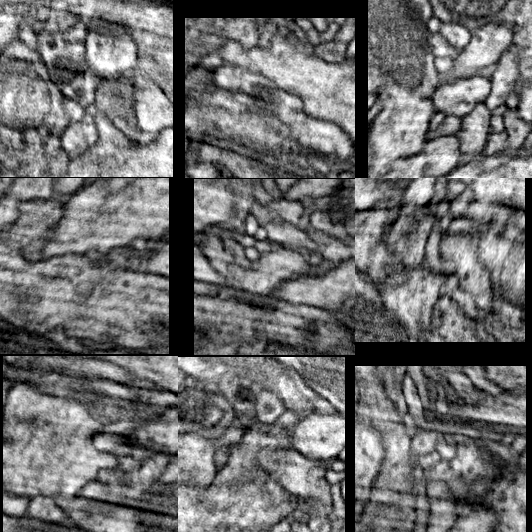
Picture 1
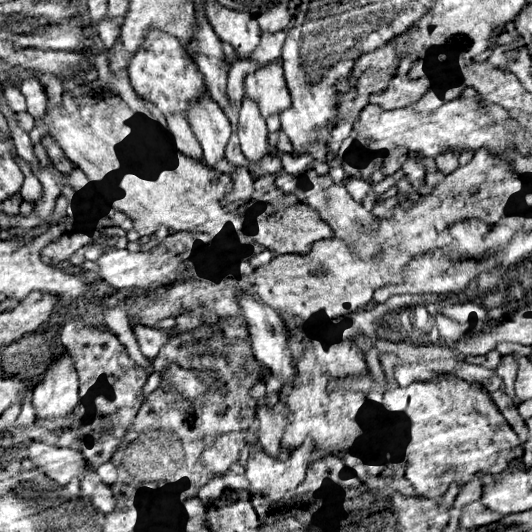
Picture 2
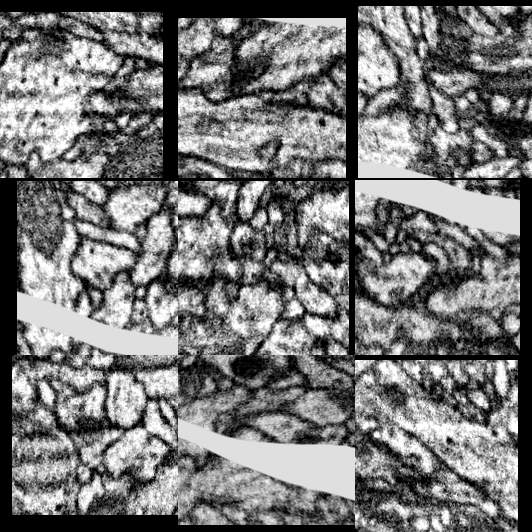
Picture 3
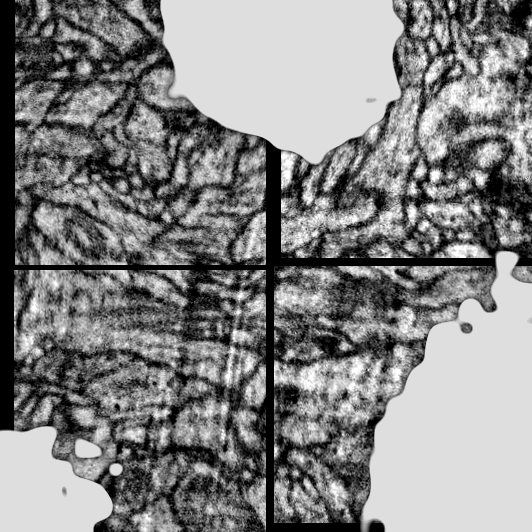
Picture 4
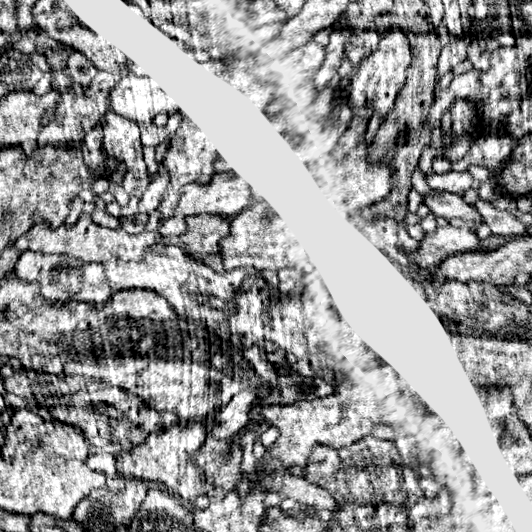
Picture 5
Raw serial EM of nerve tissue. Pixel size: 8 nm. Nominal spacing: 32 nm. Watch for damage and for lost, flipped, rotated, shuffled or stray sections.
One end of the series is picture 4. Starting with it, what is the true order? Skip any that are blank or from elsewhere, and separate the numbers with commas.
4, 5, 1, 3, 2

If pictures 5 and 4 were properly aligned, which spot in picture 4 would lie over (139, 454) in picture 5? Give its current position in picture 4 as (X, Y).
(175, 420)

